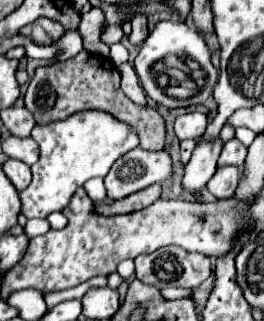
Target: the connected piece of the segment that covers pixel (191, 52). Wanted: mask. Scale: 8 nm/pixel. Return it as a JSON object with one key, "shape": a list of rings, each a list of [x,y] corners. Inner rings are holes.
{"shape":[[[163,20],[163,22],[159,22],[159,24],[149,32],[147,40],[143,42],[143,46],[141,46],[141,50],[139,50],[137,58],[135,58],[135,72],[137,72],[139,80],[141,80],[141,86],[143,86],[145,94],[147,94],[153,102],[157,102],[157,104],[161,104],[161,106],[165,106],[165,108],[179,108],[179,106],[203,104],[203,102],[211,96],[213,86],[215,86],[215,82],[217,82],[217,70],[215,70],[213,64],[211,64],[209,48],[207,48],[205,40],[201,38],[201,34],[197,34],[189,24],[185,24],[185,22],[173,22],[173,20]],[[167,54],[187,54],[187,56],[191,56],[193,60],[197,60],[197,62],[201,64],[201,68],[207,72],[207,82],[205,82],[205,86],[203,86],[203,90],[201,90],[199,94],[195,94],[195,96],[191,96],[191,98],[187,98],[187,100],[177,100],[177,98],[169,98],[161,88],[157,88],[157,82],[151,78],[151,68],[153,68],[155,62],[163,60]]]}

